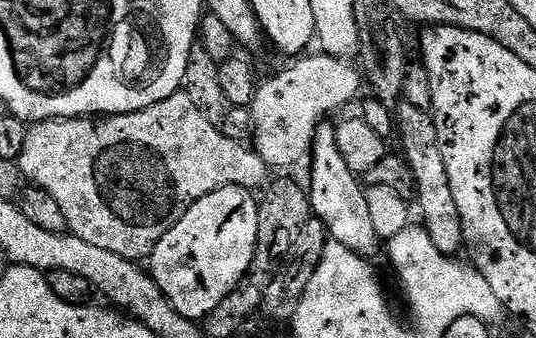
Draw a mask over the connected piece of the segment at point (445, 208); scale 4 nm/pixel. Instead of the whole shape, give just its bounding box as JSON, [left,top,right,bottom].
[397,101,465,257]

